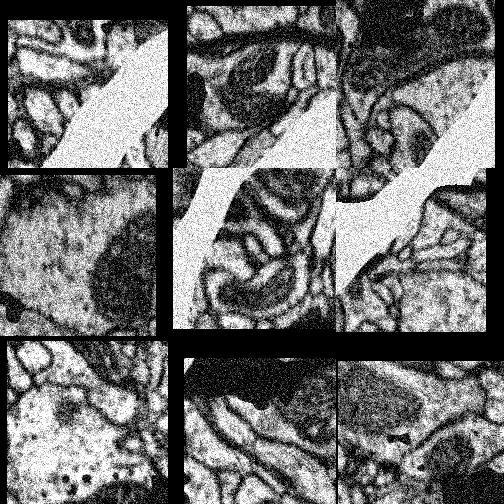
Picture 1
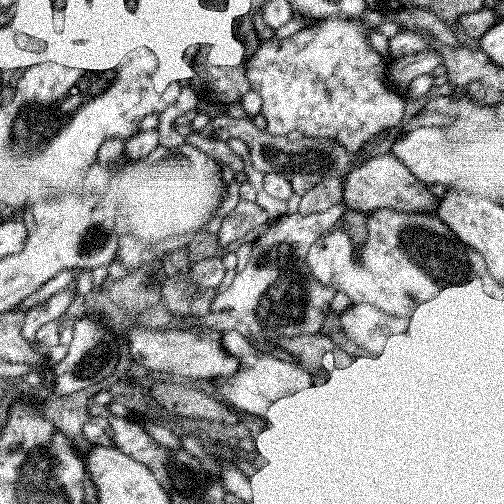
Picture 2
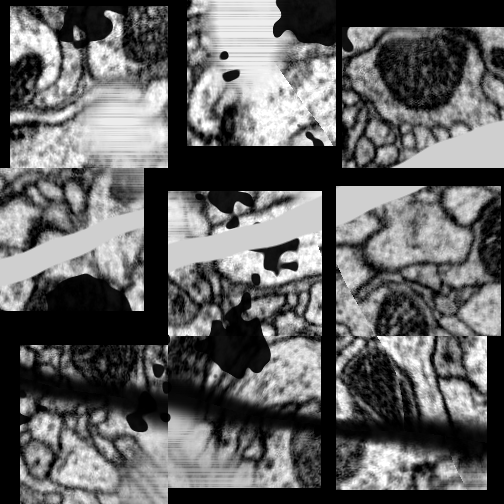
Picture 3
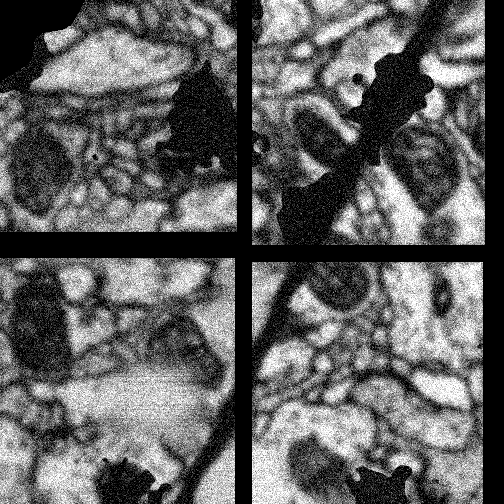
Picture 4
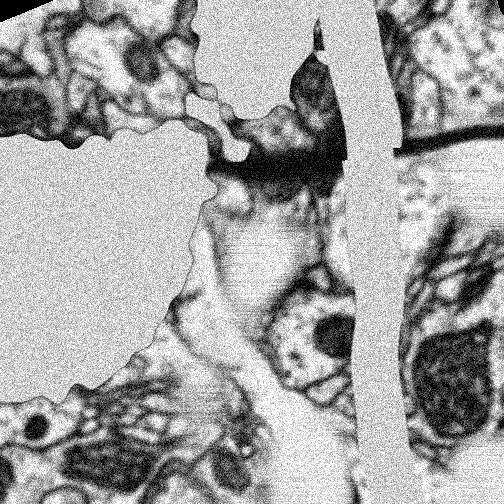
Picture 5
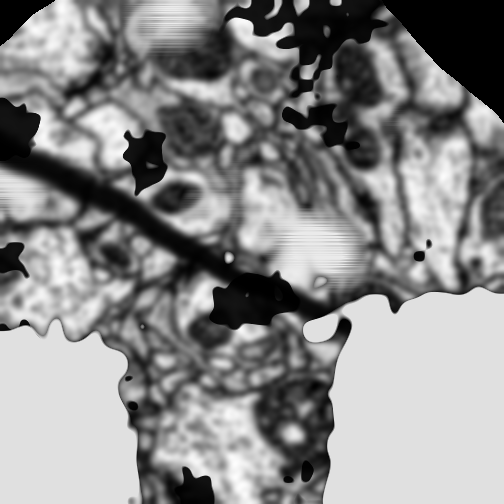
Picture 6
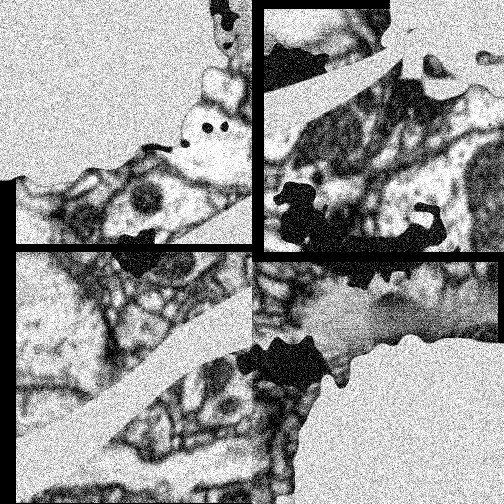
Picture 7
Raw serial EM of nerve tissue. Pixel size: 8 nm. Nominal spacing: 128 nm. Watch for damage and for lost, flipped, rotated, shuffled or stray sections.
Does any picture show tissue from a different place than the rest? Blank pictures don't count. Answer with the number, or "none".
1

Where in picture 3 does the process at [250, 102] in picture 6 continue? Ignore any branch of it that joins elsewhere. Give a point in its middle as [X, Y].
[379, 133]

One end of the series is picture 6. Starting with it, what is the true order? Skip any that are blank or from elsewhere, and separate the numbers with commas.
6, 2, 4, 3, 7, 5

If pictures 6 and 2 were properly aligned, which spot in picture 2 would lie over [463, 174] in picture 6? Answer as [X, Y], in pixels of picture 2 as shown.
[92, 502]

